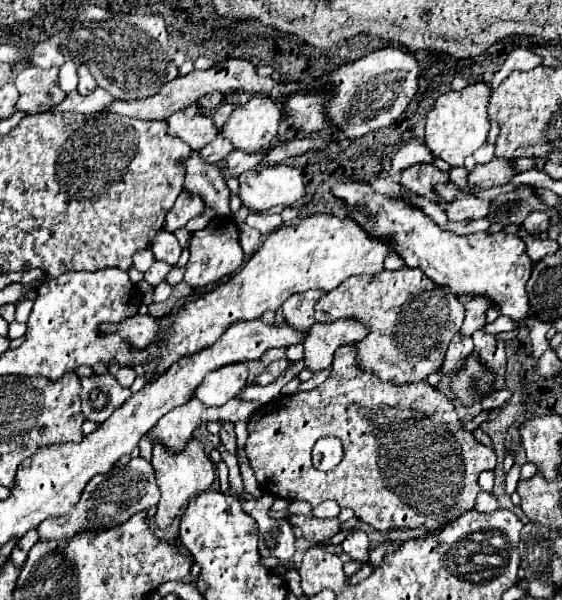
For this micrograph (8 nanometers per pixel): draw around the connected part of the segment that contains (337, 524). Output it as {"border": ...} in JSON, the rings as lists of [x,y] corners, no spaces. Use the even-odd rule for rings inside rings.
{"border":[[[289,515],[289,521],[297,525],[303,537],[309,543],[319,545],[325,539],[331,539],[341,531],[341,521],[335,519],[319,519],[319,517],[305,517],[305,515]]]}

